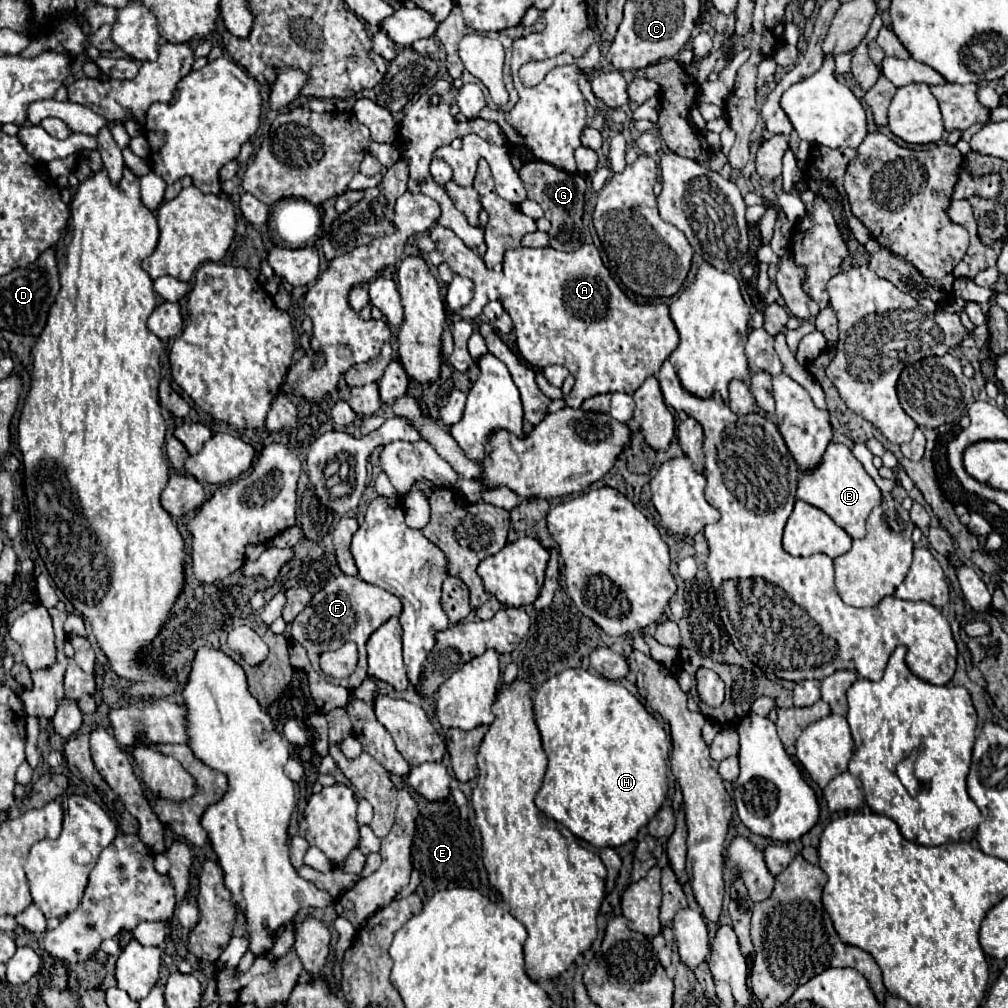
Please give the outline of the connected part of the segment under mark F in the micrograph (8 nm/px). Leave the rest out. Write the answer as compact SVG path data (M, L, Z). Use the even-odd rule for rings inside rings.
M341 574L341 576L333 578L323 590L319 590L313 596L313 600L307 604L307 608L293 620L291 636L293 636L293 640L301 642L307 648L309 660L319 674L321 674L319 656L323 652L341 648L345 642L355 642L359 648L359 664L357 664L355 672L351 676L347 676L347 680L345 678L337 680L337 678L329 678L329 676L325 676L325 678L329 682L335 682L335 684L341 684L347 688L357 688L369 676L369 672L367 672L367 650L365 650L367 640L371 638L373 630L377 630L377 626L383 626L393 616L401 616L401 600L397 596L385 592L383 588L367 584L355 576Z

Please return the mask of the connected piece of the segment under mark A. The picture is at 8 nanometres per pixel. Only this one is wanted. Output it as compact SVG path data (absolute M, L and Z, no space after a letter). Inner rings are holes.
M433 226L429 230L431 240L435 240L437 250L443 252L445 262L451 266L455 274L467 276L475 282L477 296L471 300L469 306L461 308L459 312L449 312L449 316L461 318L475 318L481 314L483 306L497 298L505 312L513 320L513 334L517 338L519 354L527 360L527 364L535 368L545 368L549 364L561 364L575 376L575 386L565 397L566 406L579 408L587 398L605 392L625 392L633 394L647 376L655 376L661 364L669 358L669 354L679 344L679 332L669 316L667 306L661 300L655 302L635 302L631 300L621 286L615 282L607 266L601 262L599 250L593 244L583 244L575 252L559 252L551 246L547 248L513 248L505 252L503 272L496 273L489 270L481 256L469 250L453 230L445 226Z

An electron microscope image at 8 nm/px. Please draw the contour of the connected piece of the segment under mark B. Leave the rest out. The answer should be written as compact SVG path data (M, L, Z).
M829 444L821 462L811 468L803 470L799 474L799 488L797 488L797 500L803 500L825 514L829 514L835 524L839 524L851 538L863 538L865 536L865 520L869 512L881 504L881 490L873 482L873 478L865 472L861 462L851 454L851 450L845 444Z

